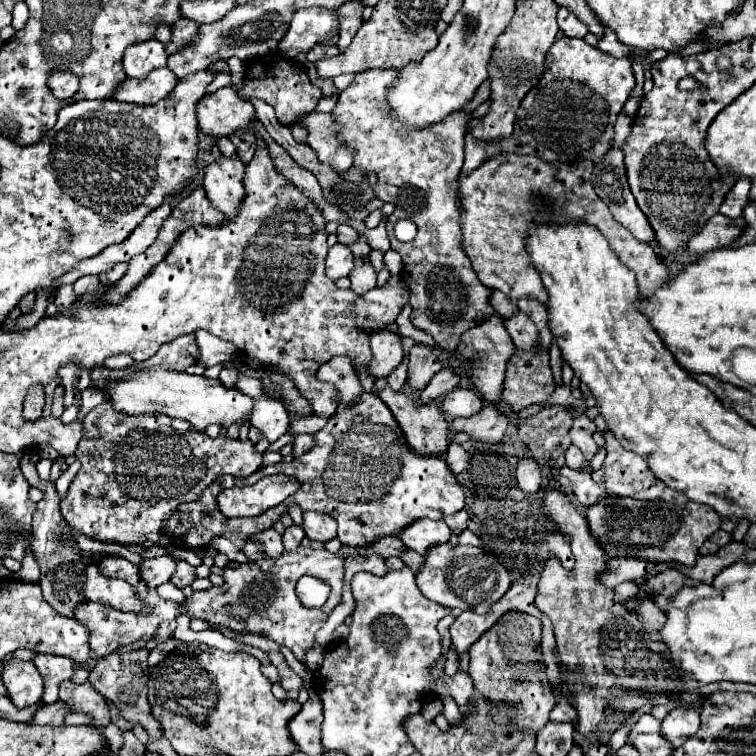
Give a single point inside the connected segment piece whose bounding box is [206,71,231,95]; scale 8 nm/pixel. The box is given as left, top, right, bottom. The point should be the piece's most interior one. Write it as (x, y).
(222, 79)

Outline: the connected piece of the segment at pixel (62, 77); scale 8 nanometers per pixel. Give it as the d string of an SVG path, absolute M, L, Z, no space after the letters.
M53 69L53 73L49 73L49 87L59 99L69 99L73 97L73 93L77 93L79 81L65 69Z

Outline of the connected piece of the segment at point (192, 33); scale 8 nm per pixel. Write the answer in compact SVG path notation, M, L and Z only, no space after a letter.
M179 19L177 25L171 25L171 41L165 43L165 51L175 53L185 43L191 43L193 39L197 39L197 29L199 29L197 23L187 21L187 19Z

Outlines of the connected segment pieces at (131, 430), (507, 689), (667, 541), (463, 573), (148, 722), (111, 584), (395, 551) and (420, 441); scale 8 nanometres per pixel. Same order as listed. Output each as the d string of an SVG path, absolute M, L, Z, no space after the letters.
M101 403L91 409L81 425L83 437L75 453L75 457L81 461L81 469L71 481L65 499L61 501L61 515L71 527L105 543L129 541L133 545L141 545L145 535L159 533L163 529L163 521L167 521L181 503L197 501L203 489L217 477L249 477L261 467L263 461L263 453L257 453L255 443L249 439L235 439L235 449L219 449L221 441L217 437L213 439L207 433L197 431L179 433L171 427L161 427L155 421L155 415L129 417L125 413L117 413L111 403Z
M505 613L477 643L469 647L469 657L469 677L473 679L475 691L491 703L513 705L513 711L509 713L513 731L529 731L535 735L549 721L549 713L555 707L555 695L551 695L551 683L545 675L545 661L541 653L541 621L525 613Z
M607 493L609 501L597 501L585 511L585 519L593 539L605 547L607 557L637 557L649 563L677 561L693 567L701 545L719 529L721 517L709 505L689 501L685 507L665 501L637 501Z
M447 543L431 547L425 555L425 565L417 573L417 587L421 593L443 607L473 611L477 615L485 615L495 601L499 601L509 589L511 579L507 569L487 551L479 547L449 547Z
M137 649L137 651L129 651L129 653L111 653L103 659L97 661L95 669L89 675L89 683L93 685L93 689L97 689L107 701L115 703L121 711L121 715L131 721L131 723L139 723L153 741L163 737L163 727L157 719L153 719L151 715L151 705L147 701L147 679L149 679L149 667L147 667L147 649Z
M95 563L85 569L85 585L81 587L81 593L85 593L85 599L89 601L109 603L124 612L140 613L144 610L144 603L129 583L118 578L103 577Z
M381 537L377 543L373 543L371 547L365 547L365 551L375 551L381 557L401 557L401 553L407 547L399 541L399 537Z
M383 389L379 393L379 397L391 409L393 417L401 425L401 431L405 435L407 445L417 455L445 455L447 453L447 447L449 447L449 439L447 439L449 425L447 425L441 409L437 405L419 405L419 403L415 403L415 399L411 395L405 395L405 393L399 393L399 391L393 391L393 389Z

